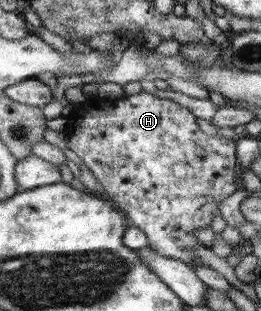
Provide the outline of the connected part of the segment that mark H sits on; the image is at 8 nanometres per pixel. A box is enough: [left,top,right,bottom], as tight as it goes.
[66,91,237,266]

